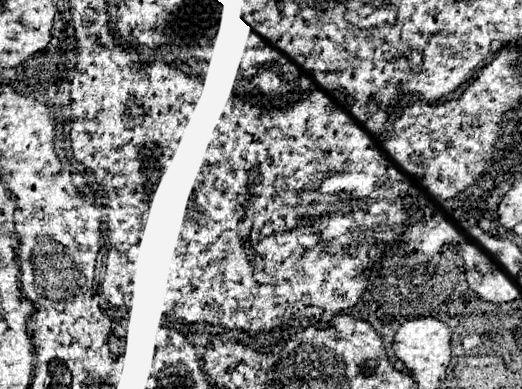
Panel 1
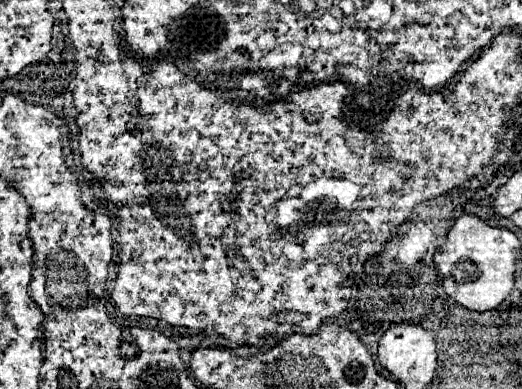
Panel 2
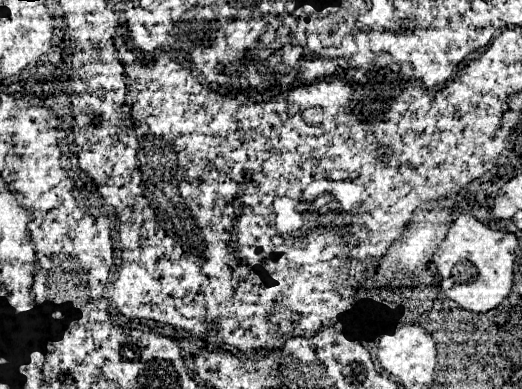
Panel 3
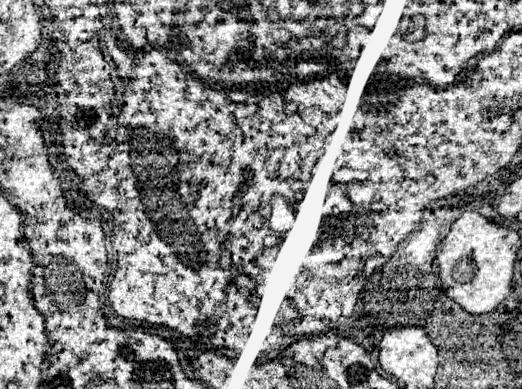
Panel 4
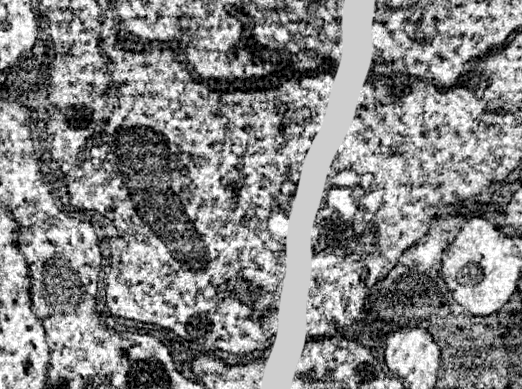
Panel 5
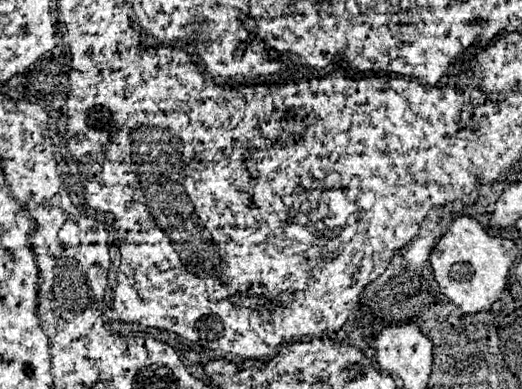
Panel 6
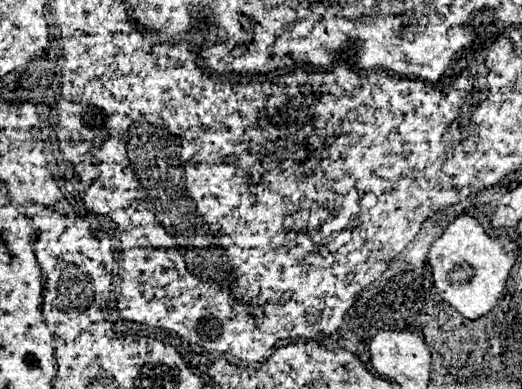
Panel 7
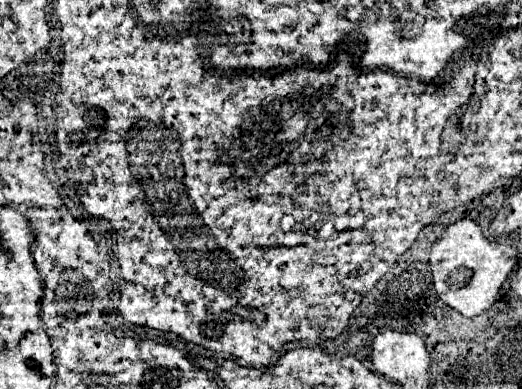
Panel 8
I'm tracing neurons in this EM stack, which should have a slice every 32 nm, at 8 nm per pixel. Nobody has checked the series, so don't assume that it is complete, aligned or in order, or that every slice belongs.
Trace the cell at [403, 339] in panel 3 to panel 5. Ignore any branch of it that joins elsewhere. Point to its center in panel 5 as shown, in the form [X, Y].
[410, 354]

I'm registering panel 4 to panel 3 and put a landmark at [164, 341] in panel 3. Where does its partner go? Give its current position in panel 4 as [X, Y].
[159, 340]

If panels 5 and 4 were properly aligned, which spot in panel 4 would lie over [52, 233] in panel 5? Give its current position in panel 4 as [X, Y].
[60, 233]

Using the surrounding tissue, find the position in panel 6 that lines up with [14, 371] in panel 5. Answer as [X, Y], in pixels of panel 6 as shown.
[14, 377]

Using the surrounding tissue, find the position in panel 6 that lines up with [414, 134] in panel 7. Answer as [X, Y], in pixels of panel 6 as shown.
[412, 134]

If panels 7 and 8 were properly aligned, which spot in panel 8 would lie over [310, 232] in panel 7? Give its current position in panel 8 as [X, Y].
[311, 227]

